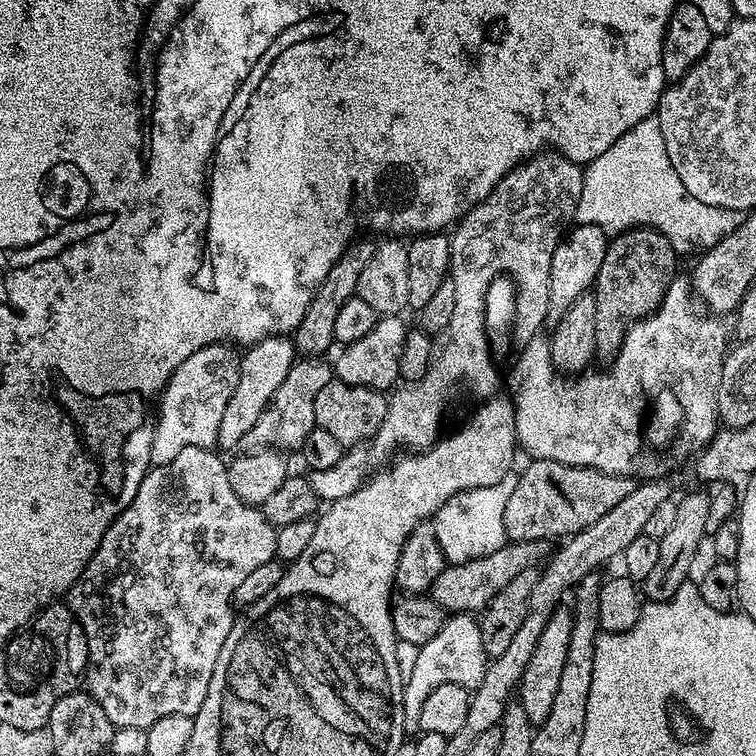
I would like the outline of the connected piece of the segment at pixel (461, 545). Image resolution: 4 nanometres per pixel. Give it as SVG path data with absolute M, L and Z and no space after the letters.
M509 474L494 482L494 486L482 486L459 492L436 511L436 537L448 564L461 564L474 558L486 558L486 554L494 554L494 550L501 548L508 540L505 509L506 502L514 491L516 479L515 475Z

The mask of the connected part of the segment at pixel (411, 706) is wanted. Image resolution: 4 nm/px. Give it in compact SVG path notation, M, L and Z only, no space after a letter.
M472 614L449 615L444 621L442 630L438 630L438 634L434 634L434 638L430 638L430 642L419 645L417 652L420 653L417 654L412 669L407 669L404 682L404 731L408 734L415 733L419 729L422 702L426 702L426 698L430 698L430 694L434 690L438 690L438 686L457 684L463 688L475 690L482 682L490 663L490 657L484 650L484 629L481 628L479 619Z

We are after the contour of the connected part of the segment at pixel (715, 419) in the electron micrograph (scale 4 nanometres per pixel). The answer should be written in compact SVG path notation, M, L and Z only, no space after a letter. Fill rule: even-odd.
M677 275L655 312L629 328L619 352L611 361L612 376L608 372L589 371L577 375L573 384L568 384L567 375L554 374L549 337L544 334L533 336L523 347L524 353L512 372L516 389L510 393L510 399L516 410L519 447L523 451L525 448L532 460L556 460L560 464L630 476L640 482L667 477L667 472L682 467L688 459L689 463L717 434L720 424L718 382L722 382L722 366L730 348L724 324L720 321L723 319L712 314L700 316L699 311L689 277ZM620 416L656 416L660 428L650 436L636 428L620 432Z

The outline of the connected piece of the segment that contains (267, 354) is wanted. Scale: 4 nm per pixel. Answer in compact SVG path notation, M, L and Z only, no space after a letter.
M287 335L271 336L262 342L251 345L248 353L240 356L240 373L238 386L234 386L234 394L230 394L230 402L226 402L226 410L222 413L222 422L218 426L216 444L219 447L239 449L242 434L265 419L268 406L276 399L278 386L282 386L286 374L290 374L292 365L298 359L296 345Z

